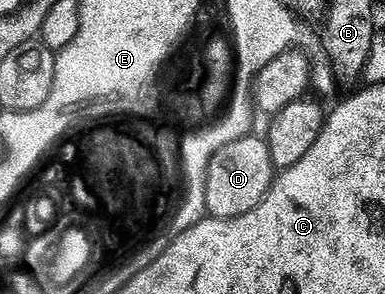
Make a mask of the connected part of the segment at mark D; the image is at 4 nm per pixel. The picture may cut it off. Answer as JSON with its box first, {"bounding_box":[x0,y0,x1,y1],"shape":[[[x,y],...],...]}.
{"bounding_box":[206,134,278,220],"shape":[[[249,134],[222,146],[210,158],[208,173],[206,174],[206,202],[207,215],[214,220],[229,220],[242,218],[242,214],[250,214],[262,198],[272,188],[272,182],[278,175],[278,169],[270,158],[267,139]]]}

